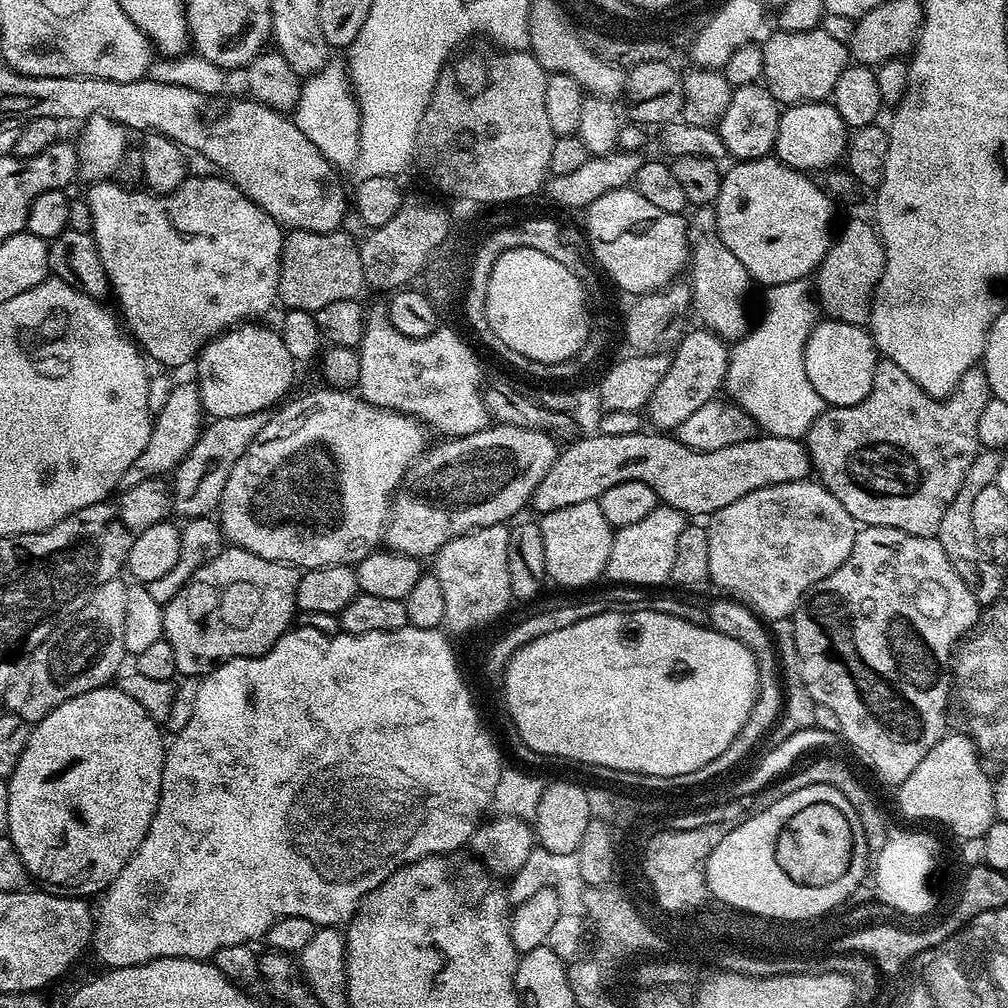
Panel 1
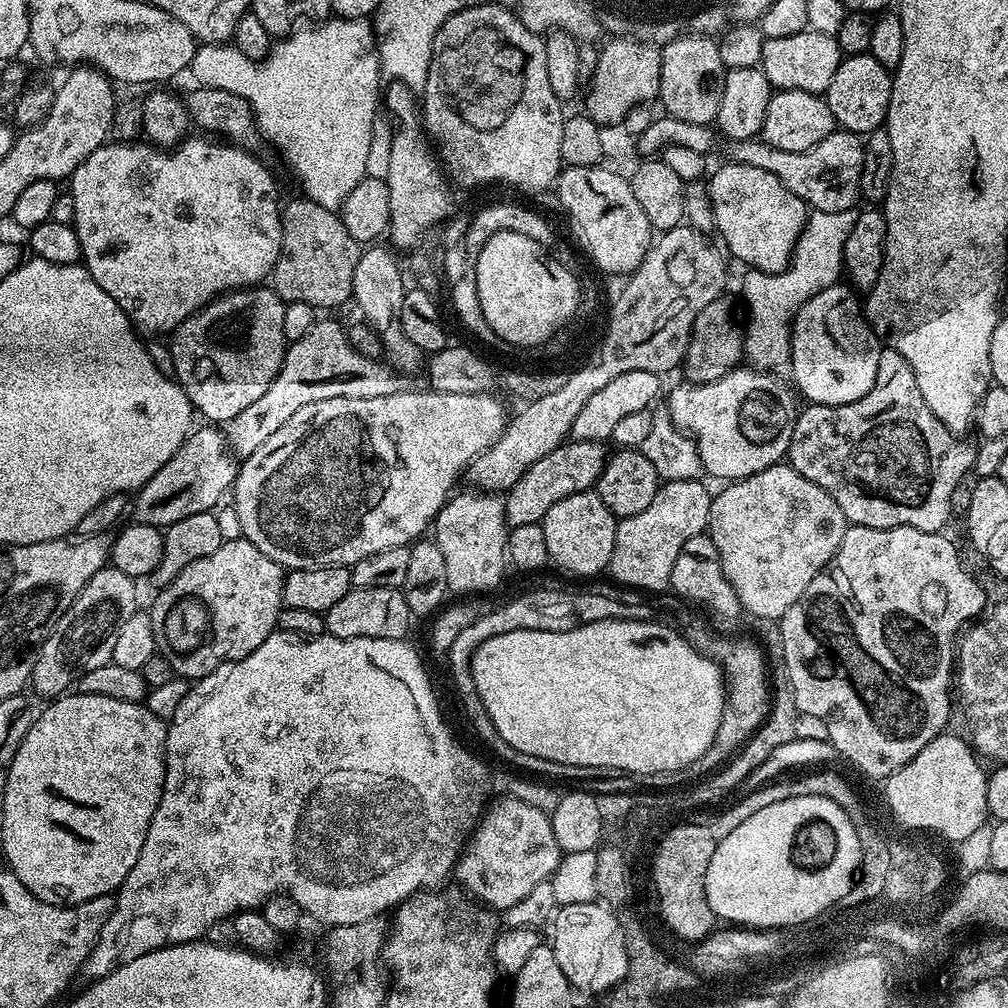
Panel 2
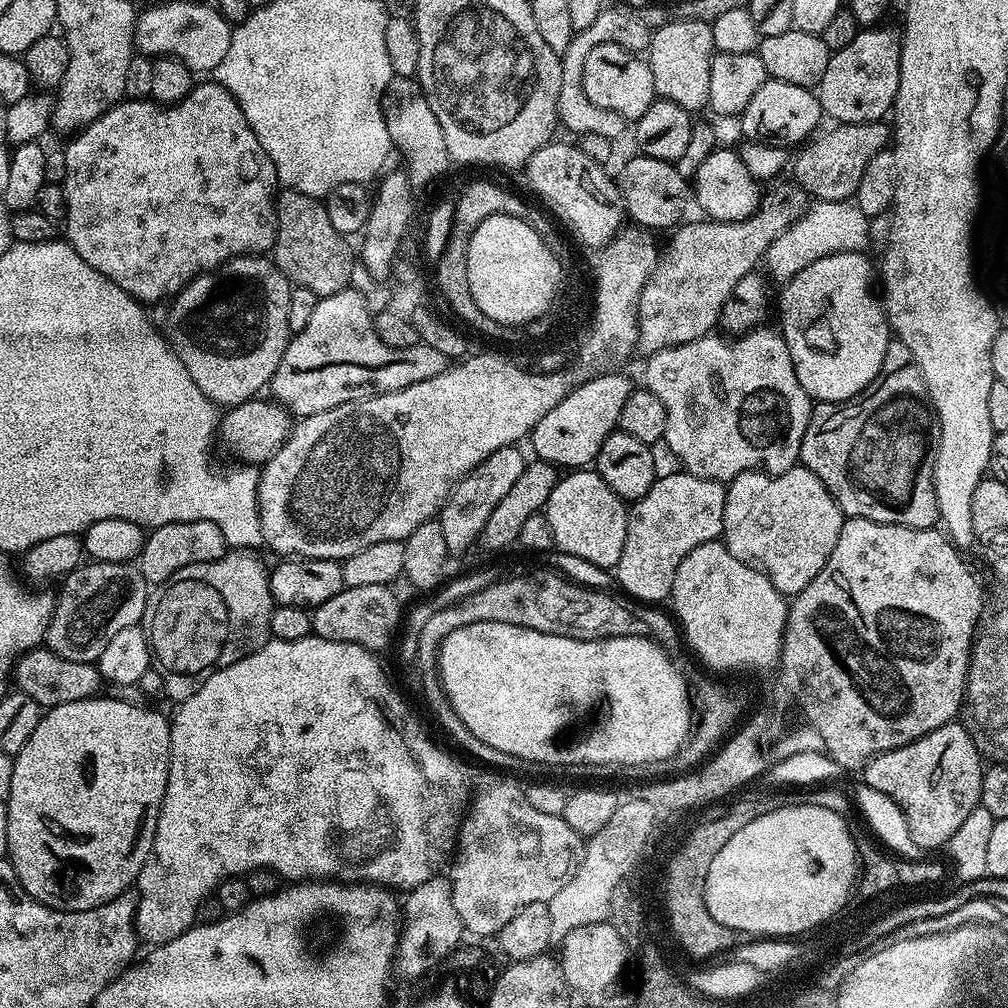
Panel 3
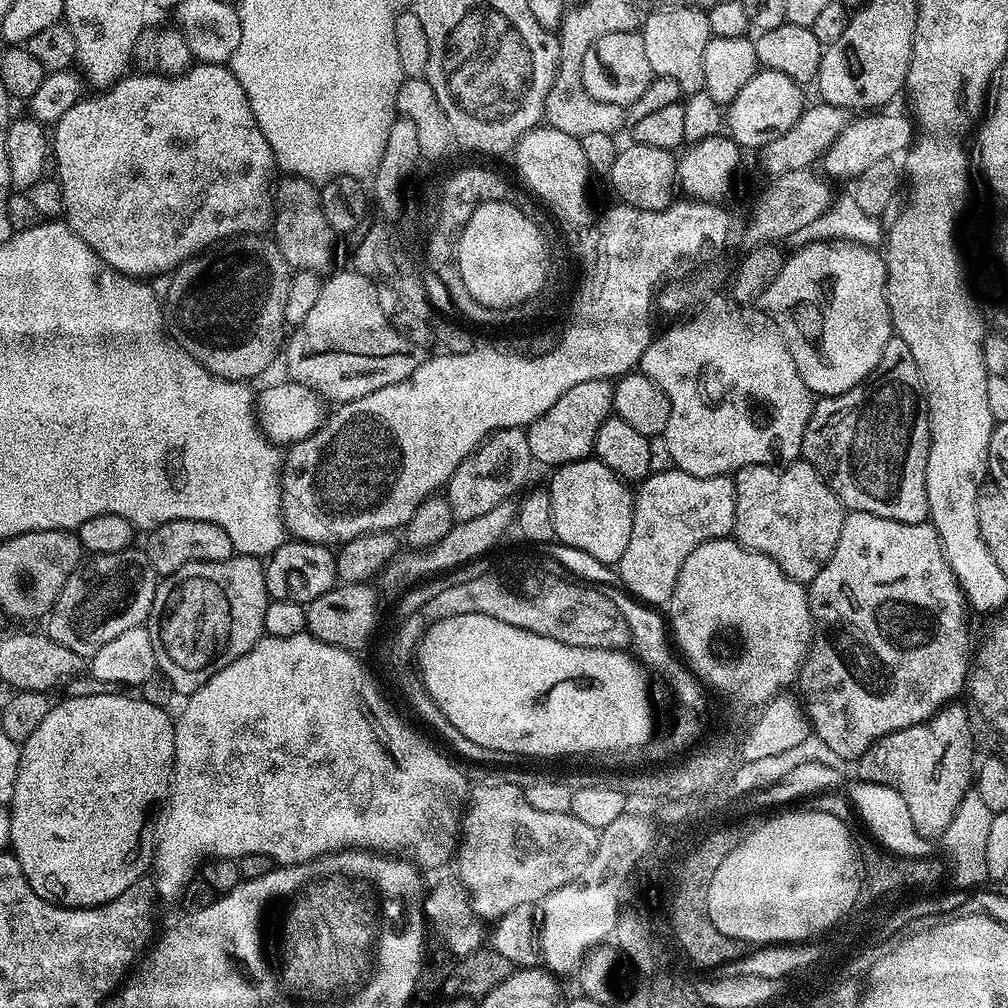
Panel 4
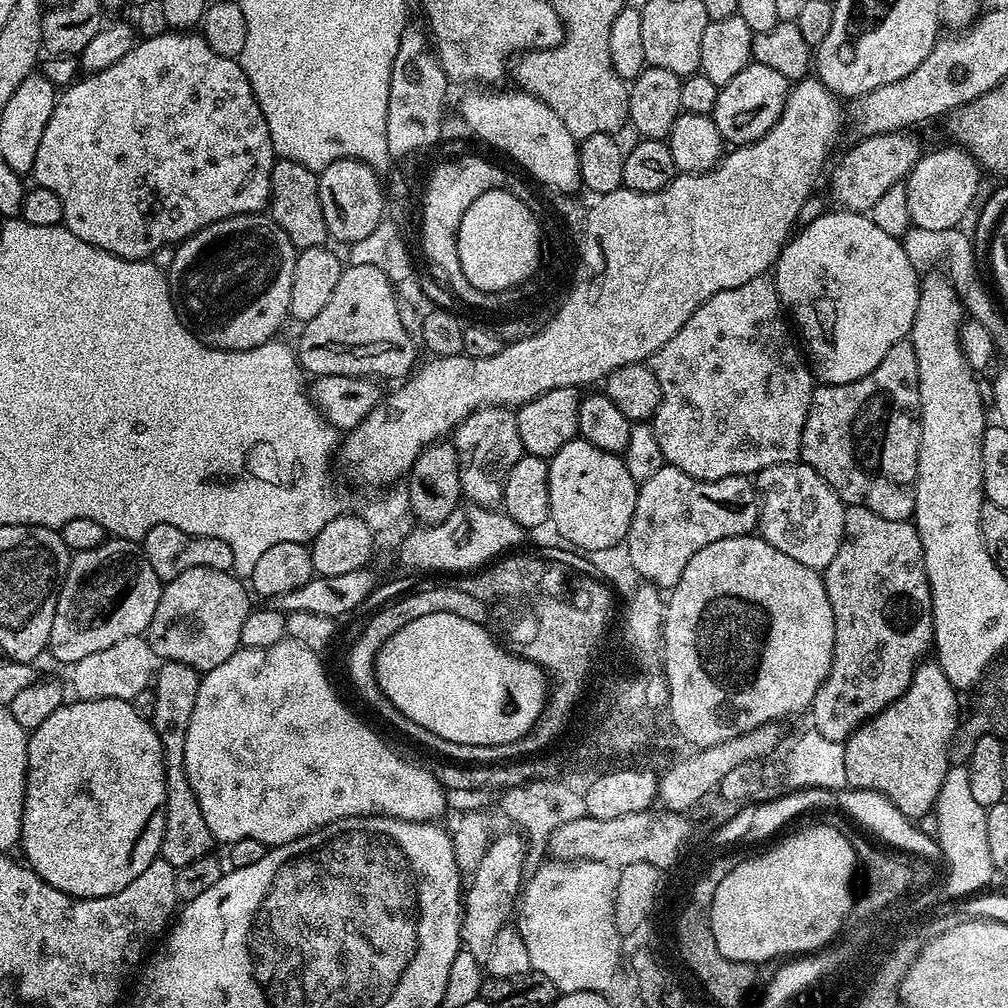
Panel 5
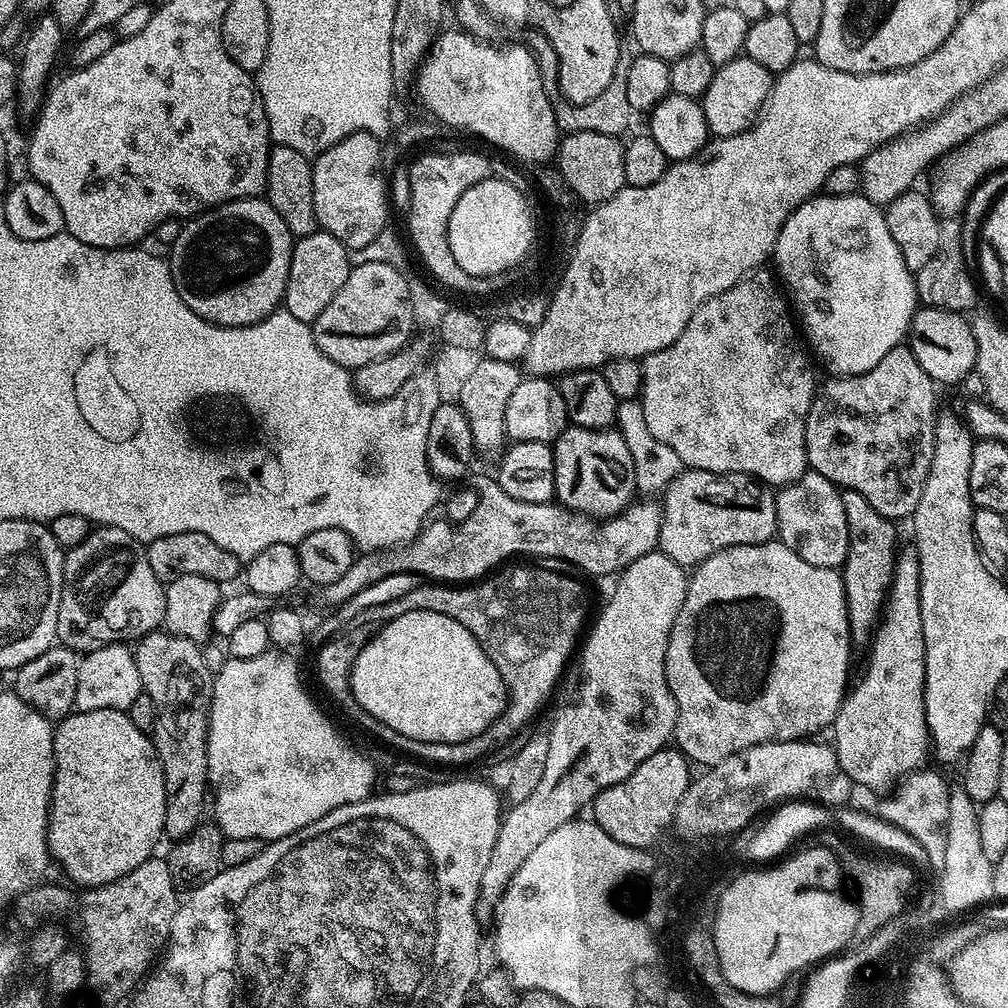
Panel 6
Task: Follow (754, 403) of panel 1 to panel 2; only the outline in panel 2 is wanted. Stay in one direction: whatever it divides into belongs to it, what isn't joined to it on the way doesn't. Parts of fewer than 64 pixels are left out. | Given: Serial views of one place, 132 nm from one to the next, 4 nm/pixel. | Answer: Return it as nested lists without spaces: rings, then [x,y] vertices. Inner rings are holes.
[[[856,208],[850,210],[834,210],[833,212],[809,211],[808,221],[804,223],[802,234],[794,246],[792,261],[781,272],[745,271],[744,304],[748,307],[748,320],[743,325],[744,356],[751,367],[762,372],[771,372],[773,376],[783,377],[792,366],[792,323],[796,321],[798,310],[818,290],[826,290],[826,286],[837,283],[844,272],[844,243],[850,238],[850,230],[854,230],[854,222],[858,215]]]

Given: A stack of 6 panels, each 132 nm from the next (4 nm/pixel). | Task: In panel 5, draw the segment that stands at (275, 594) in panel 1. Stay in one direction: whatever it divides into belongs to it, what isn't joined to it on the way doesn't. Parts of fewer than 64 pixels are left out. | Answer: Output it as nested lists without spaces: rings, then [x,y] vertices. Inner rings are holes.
[[[195,568],[178,574],[161,587],[158,610],[150,622],[146,639],[161,661],[182,662],[203,674],[222,666],[240,647],[242,622],[250,611],[249,589],[241,577],[213,568]]]

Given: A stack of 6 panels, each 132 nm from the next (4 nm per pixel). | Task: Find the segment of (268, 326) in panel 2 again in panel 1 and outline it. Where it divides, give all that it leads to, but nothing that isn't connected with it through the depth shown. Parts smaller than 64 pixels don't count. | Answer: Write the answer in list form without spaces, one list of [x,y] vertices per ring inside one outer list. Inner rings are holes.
[[[264,322],[238,323],[221,332],[200,351],[194,364],[194,383],[200,389],[200,401],[209,417],[238,418],[268,412],[289,395],[287,392],[296,380],[298,361],[290,358],[286,342],[282,342],[277,329],[260,323]]]

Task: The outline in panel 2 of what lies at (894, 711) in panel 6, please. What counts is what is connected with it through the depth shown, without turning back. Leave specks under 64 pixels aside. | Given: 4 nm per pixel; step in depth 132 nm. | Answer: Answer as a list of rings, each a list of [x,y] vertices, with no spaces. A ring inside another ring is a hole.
[[[941,734],[935,736],[906,766],[902,766],[888,779],[883,781],[884,800],[892,811],[892,816],[900,824],[908,828],[925,828],[928,832],[937,832],[948,840],[959,842],[969,838],[974,830],[978,830],[988,819],[988,807],[986,806],[986,768],[979,764],[977,753],[967,739],[959,740],[956,736]]]

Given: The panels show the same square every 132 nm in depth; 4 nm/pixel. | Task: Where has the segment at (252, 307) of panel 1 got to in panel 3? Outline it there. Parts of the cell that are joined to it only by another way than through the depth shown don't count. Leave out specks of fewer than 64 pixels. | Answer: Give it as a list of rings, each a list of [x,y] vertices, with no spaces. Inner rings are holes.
[[[197,83],[185,100],[167,106],[161,106],[148,98],[125,99],[69,140],[72,141],[64,152],[64,164],[68,169],[62,177],[66,194],[66,215],[62,221],[62,228],[63,231],[64,228],[68,231],[67,243],[80,255],[82,262],[94,266],[98,274],[122,286],[122,290],[126,290],[126,294],[130,294],[135,300],[148,306],[167,301],[182,291],[195,276],[215,273],[220,265],[227,260],[235,259],[236,256],[271,253],[272,247],[276,244],[278,181],[274,162],[270,162],[266,150],[262,150],[262,142],[258,142],[254,130],[250,130],[250,122],[246,122],[246,114],[238,106],[236,99],[221,84]]]

